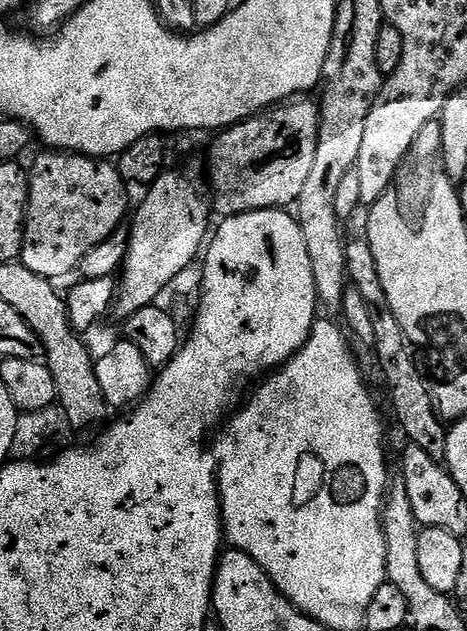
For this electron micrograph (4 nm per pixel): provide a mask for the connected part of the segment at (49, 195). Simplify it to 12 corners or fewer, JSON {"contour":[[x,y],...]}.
{"contour":[[109,159],[28,168],[20,262],[58,282],[125,221]]}

